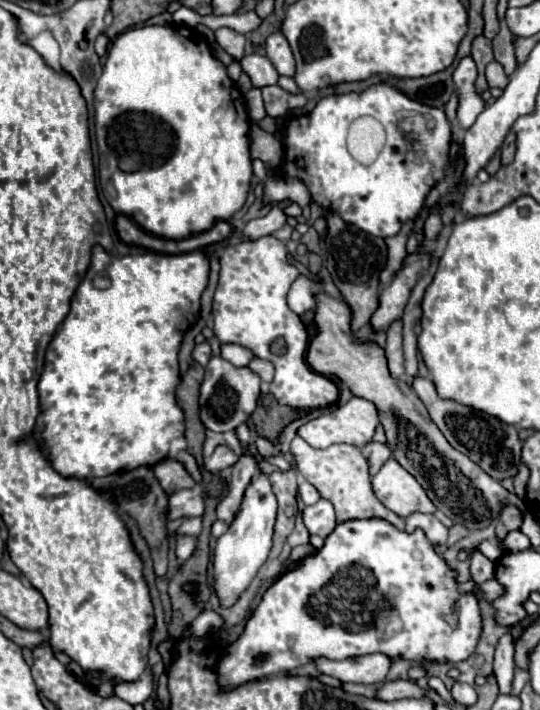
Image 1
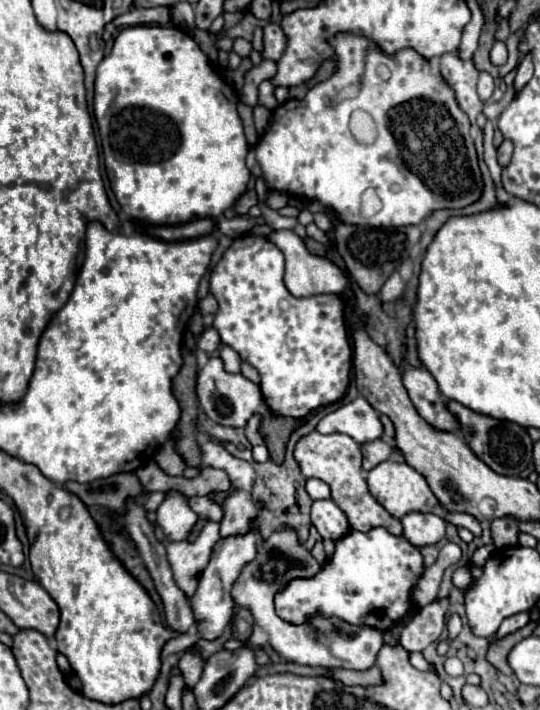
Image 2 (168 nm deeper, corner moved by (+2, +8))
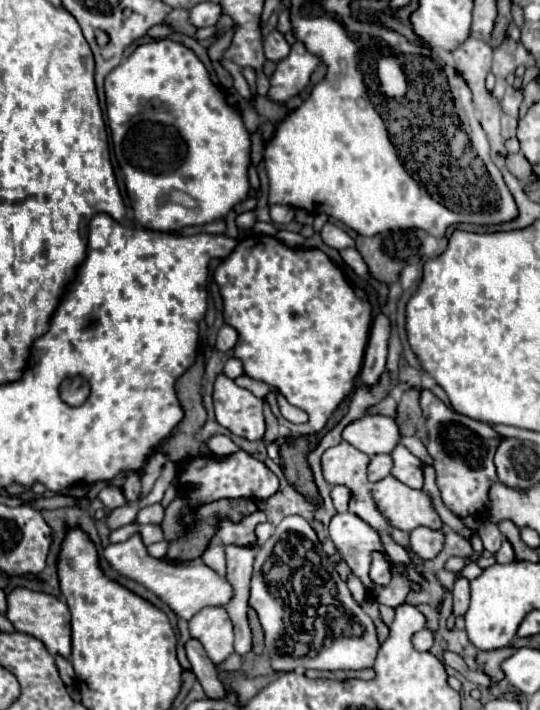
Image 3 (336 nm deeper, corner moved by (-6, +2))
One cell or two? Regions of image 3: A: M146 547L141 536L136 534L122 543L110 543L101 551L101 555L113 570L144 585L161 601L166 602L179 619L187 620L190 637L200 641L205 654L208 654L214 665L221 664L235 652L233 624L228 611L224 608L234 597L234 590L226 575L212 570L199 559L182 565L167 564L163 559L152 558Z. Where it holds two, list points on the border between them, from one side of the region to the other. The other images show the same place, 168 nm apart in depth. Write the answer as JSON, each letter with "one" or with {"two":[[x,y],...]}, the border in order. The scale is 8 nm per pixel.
{"A":{"two":[[223,607],[221,605],[206,605],[188,621]]}}

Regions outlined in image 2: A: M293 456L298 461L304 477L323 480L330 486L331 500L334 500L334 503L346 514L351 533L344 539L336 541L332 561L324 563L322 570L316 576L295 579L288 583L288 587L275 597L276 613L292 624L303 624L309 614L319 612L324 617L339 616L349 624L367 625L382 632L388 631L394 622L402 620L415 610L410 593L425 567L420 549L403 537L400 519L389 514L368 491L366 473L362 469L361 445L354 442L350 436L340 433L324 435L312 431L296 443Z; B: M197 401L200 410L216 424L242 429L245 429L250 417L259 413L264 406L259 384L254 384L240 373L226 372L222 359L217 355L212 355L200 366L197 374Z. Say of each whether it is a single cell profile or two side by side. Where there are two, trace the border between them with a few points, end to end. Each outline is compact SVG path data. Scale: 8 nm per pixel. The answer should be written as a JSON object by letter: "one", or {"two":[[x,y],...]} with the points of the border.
{"A":{"two":[[351,529],[365,532],[372,527],[380,526],[385,527],[394,535],[402,536]]},"B":"one"}

